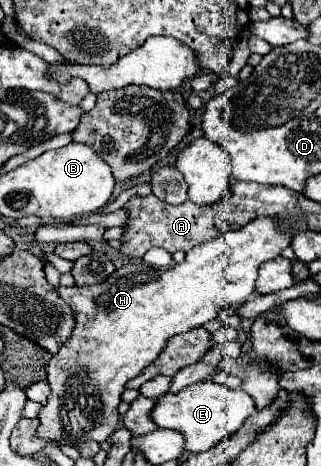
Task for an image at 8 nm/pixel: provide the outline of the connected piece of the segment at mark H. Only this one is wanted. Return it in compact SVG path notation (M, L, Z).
M259 216L239 230L225 232L213 238L211 242L195 246L193 250L187 252L181 264L175 264L169 270L157 270L147 264L127 264L117 268L109 280L95 284L91 288L61 286L57 282L55 288L59 296L71 306L75 314L75 328L69 340L59 348L59 352L51 358L47 366L51 396L39 412L41 424L37 428L37 436L73 446L85 440L95 440L95 442L107 440L119 428L117 406L121 402L125 384L133 376L137 376L153 360L153 356L161 352L161 348L171 336L203 326L231 304L247 302L255 292L259 266L267 260L281 256L283 250L291 248L291 242L297 236L301 224L303 220L283 218L283 216L275 216L275 218Z

